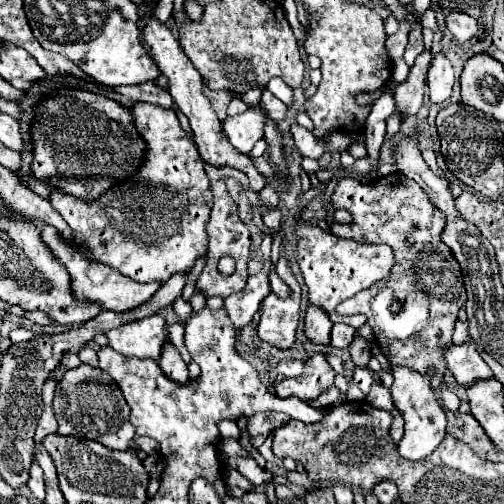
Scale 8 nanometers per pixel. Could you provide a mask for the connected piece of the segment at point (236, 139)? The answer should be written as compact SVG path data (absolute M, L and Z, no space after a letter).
M246 110L240 116L228 116L224 120L224 132L230 140L230 144L242 152L242 154L250 154L250 150L254 148L254 144L262 138L262 114L254 112L254 110Z

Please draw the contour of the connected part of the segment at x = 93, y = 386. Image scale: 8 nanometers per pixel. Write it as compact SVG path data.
M80 364L74 370L66 370L52 402L58 422L58 434L78 436L102 442L110 450L130 450L136 436L136 428L130 424L130 406L122 396L120 386L110 374L88 364Z

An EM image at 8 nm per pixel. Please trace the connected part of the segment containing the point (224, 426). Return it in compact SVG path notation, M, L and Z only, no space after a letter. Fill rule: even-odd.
M222 420L218 424L218 429L222 440L238 440L240 437L240 429L235 421Z

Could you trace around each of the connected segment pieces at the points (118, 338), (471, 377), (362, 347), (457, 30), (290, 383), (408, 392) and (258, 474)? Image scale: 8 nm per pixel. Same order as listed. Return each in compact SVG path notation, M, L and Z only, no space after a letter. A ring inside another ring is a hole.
M154 314L132 324L112 328L106 332L106 336L110 346L124 356L158 360L168 332L164 318L160 314Z
M452 344L444 350L444 360L448 364L448 370L454 374L458 384L470 386L476 378L490 378L492 370L488 364L480 358L474 346L470 344Z
M356 336L354 342L348 346L348 352L350 352L350 358L352 362L358 366L358 368L366 368L368 366L368 360L370 360L370 346L364 338Z
M450 12L448 30L454 34L456 40L466 42L478 32L478 26L476 26L476 20L472 16L462 14L462 12Z
M316 354L312 360L306 362L306 368L298 378L284 378L282 382L274 384L274 392L280 398L296 396L302 402L310 402L332 386L334 376L336 372L330 368L326 358L322 354Z
M392 366L392 376L394 376L394 384L390 388L392 392L392 400L394 406L400 410L400 414L406 420L406 432L402 436L402 440L398 442L398 452L402 458L418 462L426 456L430 456L446 438L446 412L442 410L442 406L436 400L434 390L430 388L430 374L416 374L414 370L408 370L404 366Z
M234 456L234 458L228 458L228 466L230 466L230 468L234 468L234 470L238 470L244 478L248 478L250 482L254 482L256 486L272 478L272 474L270 474L270 472L266 472L266 470L262 470L262 468L254 462L254 458Z

